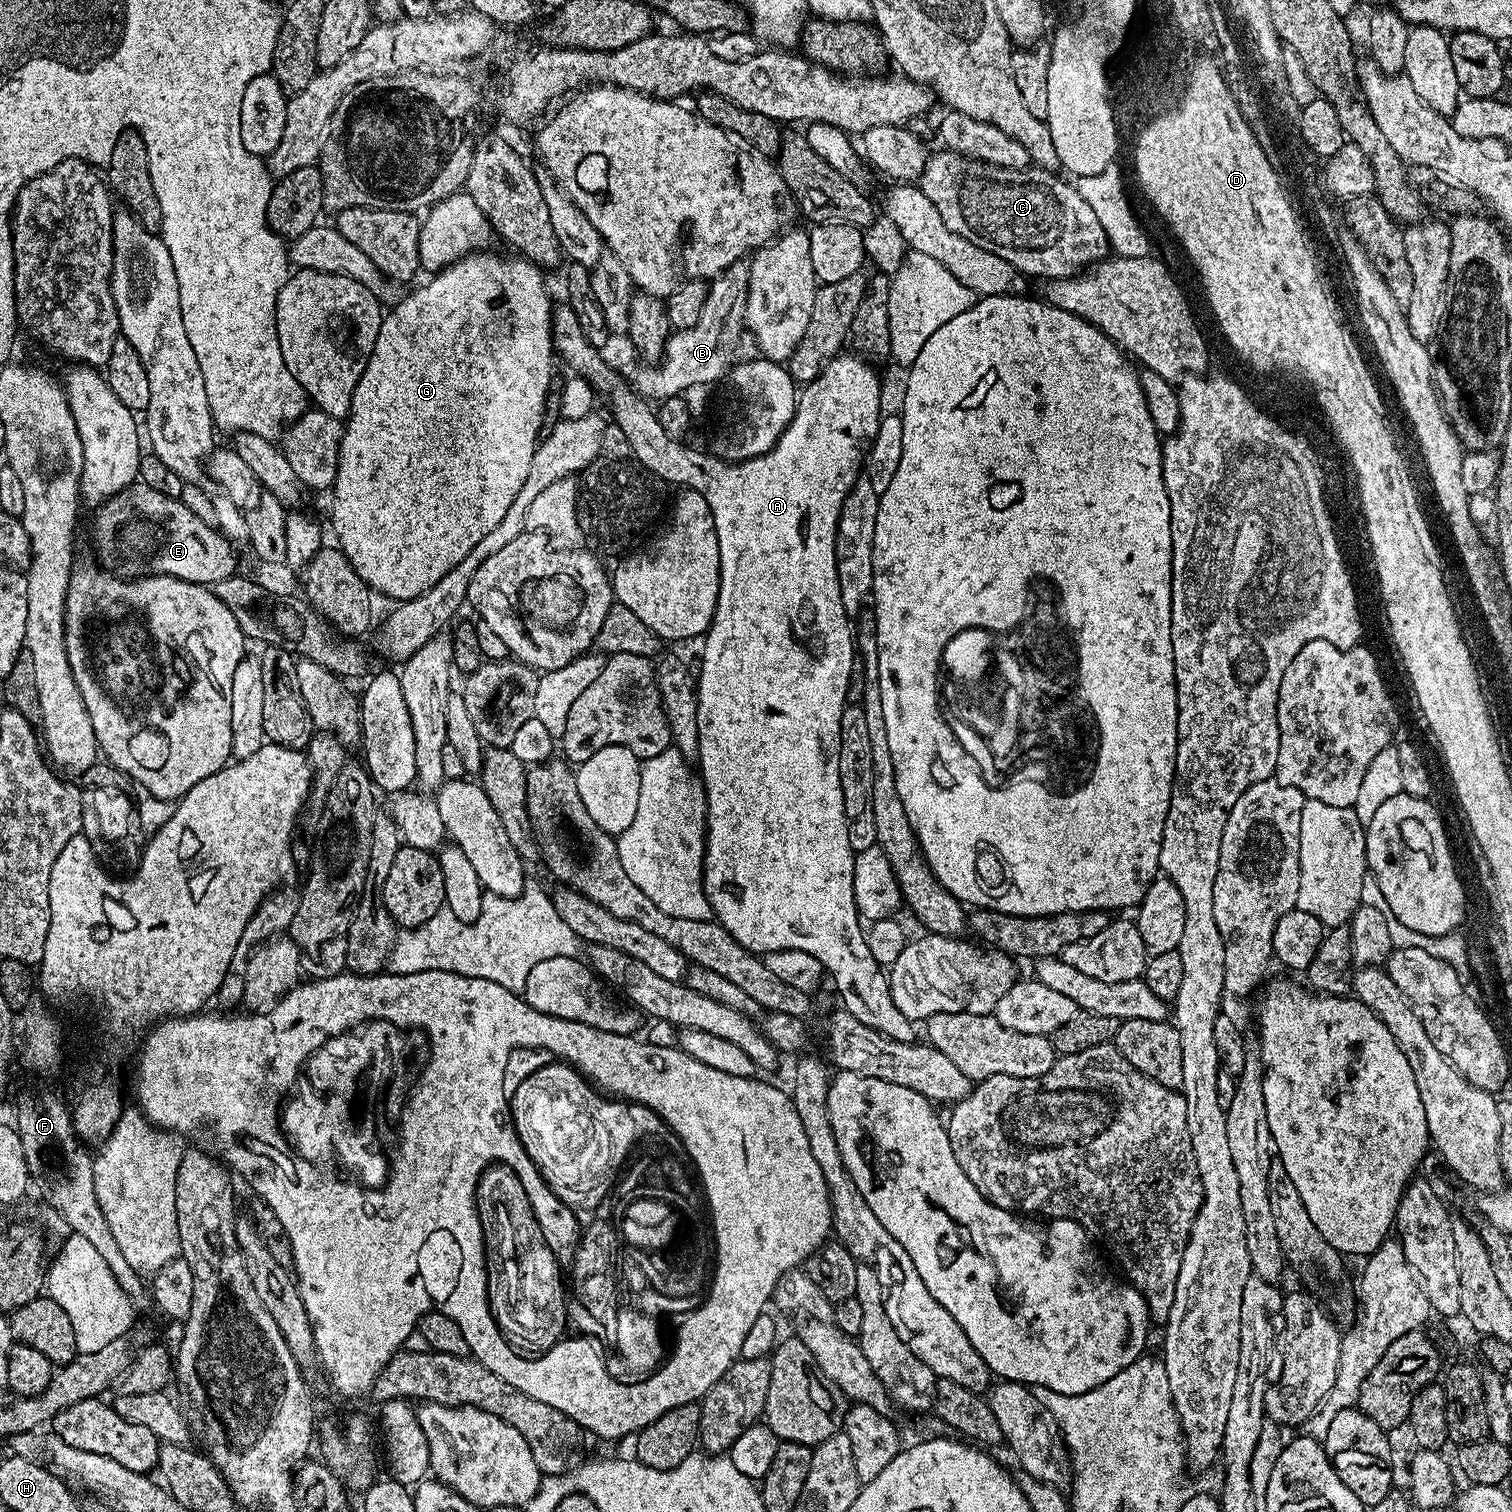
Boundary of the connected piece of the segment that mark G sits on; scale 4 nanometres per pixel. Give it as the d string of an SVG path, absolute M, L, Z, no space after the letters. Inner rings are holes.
M481 250L475 255L456 260L435 273L429 279L432 280L429 284L414 289L412 293L409 291L389 311L392 313L389 316L387 313L381 319L378 338L366 362L366 370L362 370L362 378L358 378L358 386L354 386L354 398L350 402L344 437L340 443L336 481L330 489L332 528L340 539L340 551L347 554L358 578L362 578L362 582L366 582L373 593L385 592L392 602L426 594L430 586L439 582L446 572L454 570L454 566L458 566L458 562L462 562L462 558L466 558L466 554L470 554L470 550L474 550L474 546L478 546L478 542L482 542L482 538L486 538L486 534L490 534L490 530L494 530L494 526L506 518L506 510L510 510L510 502L516 497L516 492L522 490L526 474L530 471L530 462L534 462L534 450L542 439L544 407L548 404L548 387L552 384L554 303L548 297L541 265L525 260L519 254L496 256L492 260L490 253ZM507 424L516 427L512 432L513 437L504 436L500 440L500 431Z

